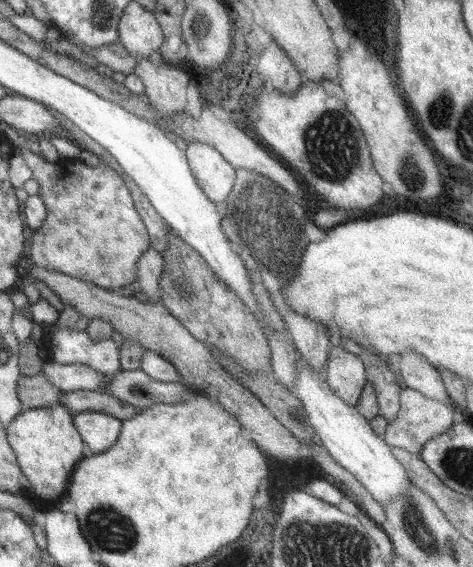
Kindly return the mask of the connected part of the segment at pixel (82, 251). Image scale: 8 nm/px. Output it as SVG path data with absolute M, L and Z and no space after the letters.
M26 147L23 158L32 171L33 179L41 188L37 195L45 201L47 218L41 226L33 229L31 240L31 260L41 267L58 268L70 271L71 275L83 281L89 281L103 288L118 289L137 280L137 260L153 244L142 221L141 215L133 205L133 197L129 187L125 185L121 173L113 167L101 164L87 165L84 162L45 161Z

